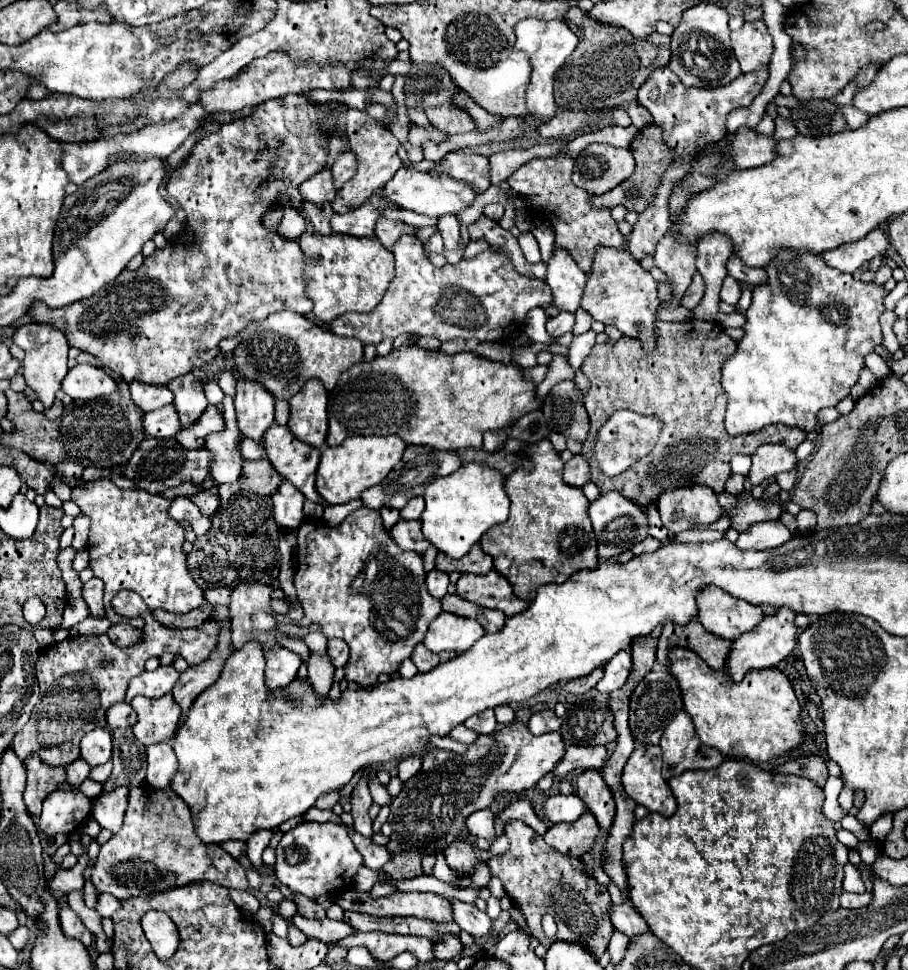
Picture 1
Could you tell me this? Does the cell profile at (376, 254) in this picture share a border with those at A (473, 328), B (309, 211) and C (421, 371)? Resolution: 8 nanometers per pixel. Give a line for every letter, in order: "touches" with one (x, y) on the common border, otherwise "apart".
A: touches (389, 282)
B: touches (322, 233)
C: apart

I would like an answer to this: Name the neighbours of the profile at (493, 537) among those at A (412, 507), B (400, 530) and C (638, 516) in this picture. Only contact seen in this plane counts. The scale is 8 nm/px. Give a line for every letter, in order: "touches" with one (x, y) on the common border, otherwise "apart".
A: apart
B: apart
C: touches (592, 530)

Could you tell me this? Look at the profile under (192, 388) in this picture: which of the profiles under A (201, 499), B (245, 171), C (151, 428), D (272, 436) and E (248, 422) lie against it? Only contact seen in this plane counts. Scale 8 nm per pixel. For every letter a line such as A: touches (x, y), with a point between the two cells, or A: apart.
A: apart
B: touches (178, 376)
C: touches (177, 415)
D: apart
E: apart

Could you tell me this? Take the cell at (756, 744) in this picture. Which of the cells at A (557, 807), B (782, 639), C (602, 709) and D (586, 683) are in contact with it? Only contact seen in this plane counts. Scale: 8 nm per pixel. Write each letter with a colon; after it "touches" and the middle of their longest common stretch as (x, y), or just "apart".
A: apart
B: touches (745, 673)
C: apart
D: apart

